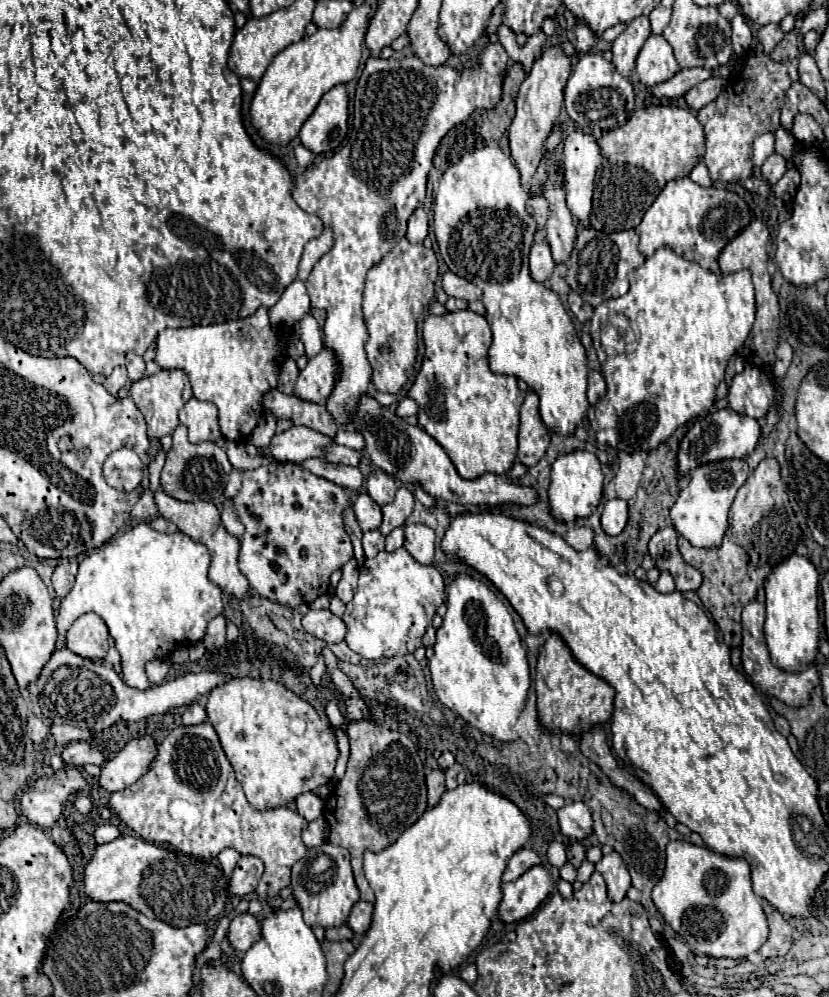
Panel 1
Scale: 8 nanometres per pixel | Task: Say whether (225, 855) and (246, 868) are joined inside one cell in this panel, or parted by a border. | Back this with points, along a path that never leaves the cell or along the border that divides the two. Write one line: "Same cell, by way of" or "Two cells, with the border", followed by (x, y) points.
Two cells, with the border (228, 878), (232, 875), (232, 872), (234, 871), (236, 864), (240, 861), (241, 855)

